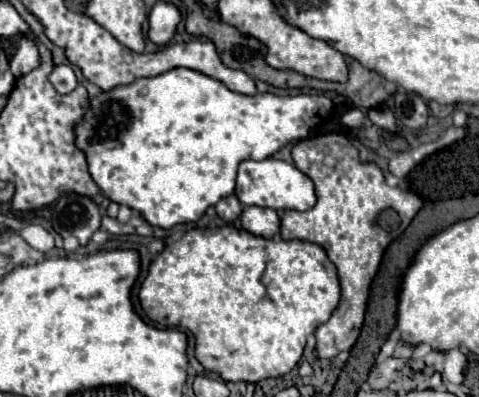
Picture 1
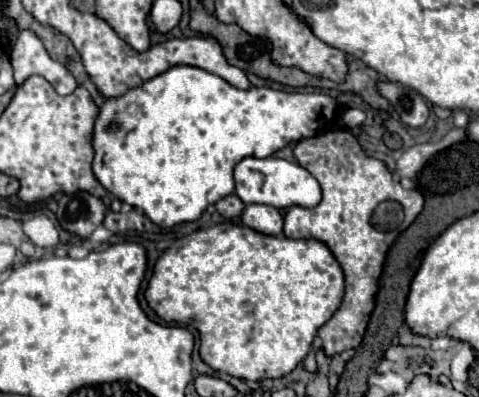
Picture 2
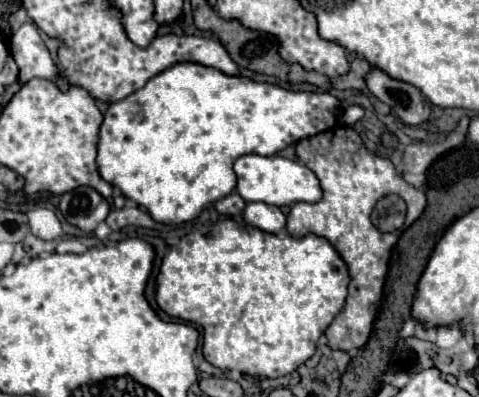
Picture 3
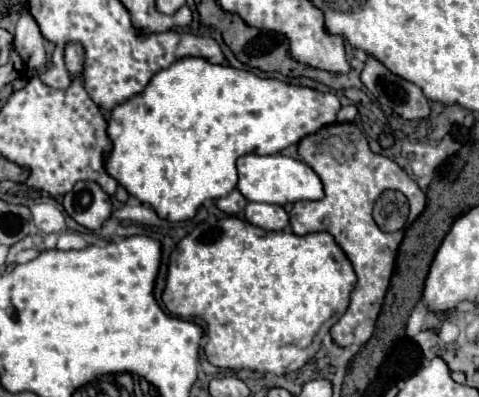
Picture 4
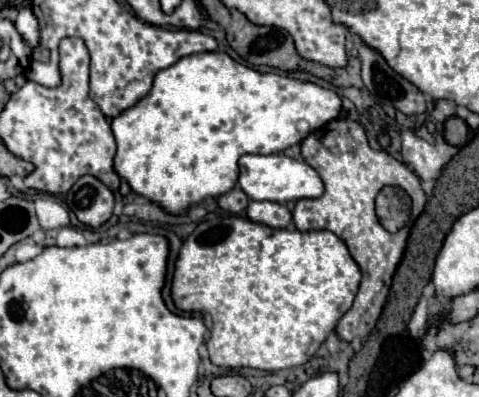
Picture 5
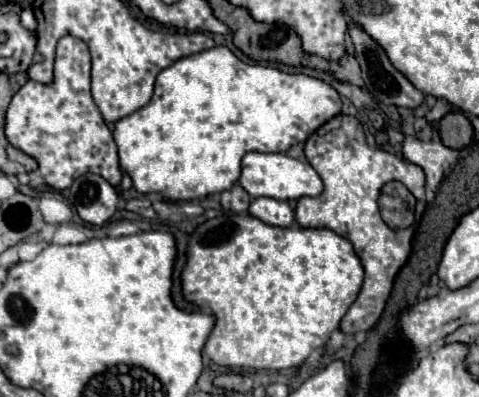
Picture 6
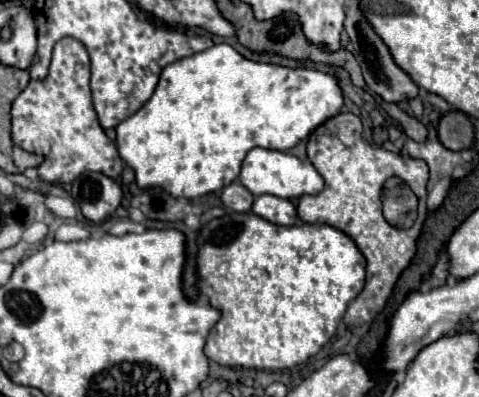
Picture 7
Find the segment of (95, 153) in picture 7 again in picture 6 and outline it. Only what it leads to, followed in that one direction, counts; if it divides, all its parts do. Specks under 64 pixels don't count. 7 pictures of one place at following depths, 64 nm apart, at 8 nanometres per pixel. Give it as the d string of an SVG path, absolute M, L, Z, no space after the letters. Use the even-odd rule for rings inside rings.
M64 36L56 48L54 82L38 84L28 80L12 96L6 110L4 134L14 148L38 162L38 170L30 174L28 182L32 188L48 187L62 192L86 172L98 174L118 188L122 172L116 144L108 124L92 100L90 85L91 56L87 45L74 36Z

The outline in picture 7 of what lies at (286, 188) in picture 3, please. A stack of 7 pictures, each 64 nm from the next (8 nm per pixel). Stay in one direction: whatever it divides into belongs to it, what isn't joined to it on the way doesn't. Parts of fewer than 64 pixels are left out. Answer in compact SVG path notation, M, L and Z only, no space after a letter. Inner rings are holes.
M254 148L246 154L246 158L242 162L240 182L254 196L272 194L278 198L296 198L302 194L318 194L324 188L322 176L316 172L316 168L310 162L302 162L300 158L286 154L286 152L264 150L264 148Z

